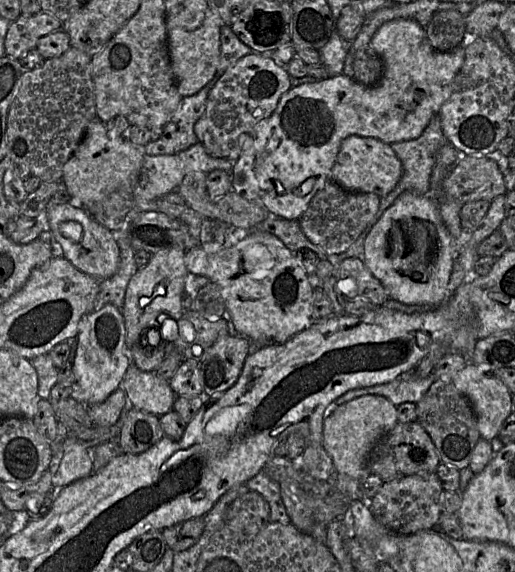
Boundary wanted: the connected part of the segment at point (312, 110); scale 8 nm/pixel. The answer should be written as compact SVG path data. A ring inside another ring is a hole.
M394 19L383 22L376 29L371 39L371 45L384 64L384 77L381 82L371 87L363 86L357 83L353 78L348 78L346 76L340 75L337 77L325 79L320 82L306 83L292 87L281 97L267 124L260 127L260 131L257 131L256 136L252 138L252 146L246 147L246 150L242 151L238 156L232 173L232 189L235 192L237 192L240 196L249 202L260 206L262 209L270 212L275 216L288 220L299 220L299 218L309 207L310 202L315 196L316 192L321 189L321 187L329 179L331 179L331 172L337 157L337 152L344 140L353 135L367 136L387 144L409 140L417 137L423 131L427 123L438 115L446 93L452 85L457 75L457 71L464 59L464 45L462 38L459 40L459 45L455 47L451 52L439 53L429 43L426 37L425 28L422 25L409 19Z

